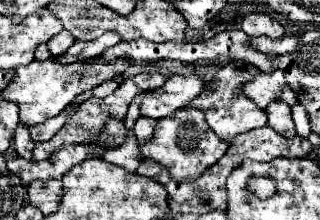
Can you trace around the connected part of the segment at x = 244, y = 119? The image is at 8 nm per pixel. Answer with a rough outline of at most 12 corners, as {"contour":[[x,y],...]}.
{"contour":[[233,62],[189,106],[227,142],[263,128],[265,110],[243,94],[259,68]]}

